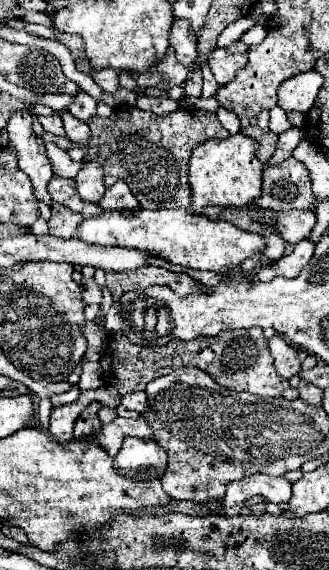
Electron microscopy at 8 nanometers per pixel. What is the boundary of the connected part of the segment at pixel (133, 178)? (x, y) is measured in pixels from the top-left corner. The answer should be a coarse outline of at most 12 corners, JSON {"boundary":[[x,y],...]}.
{"boundary":[[215,113],[93,117],[87,159],[109,145],[105,187],[143,209],[189,209],[187,163],[227,139]]}

